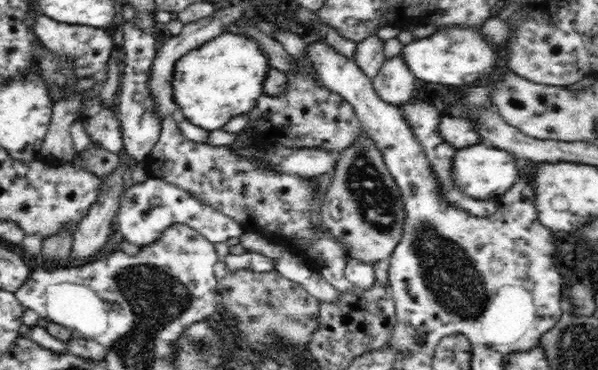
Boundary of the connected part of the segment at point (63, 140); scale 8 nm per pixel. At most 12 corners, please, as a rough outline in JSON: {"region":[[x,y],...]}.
{"region":[[72,96],[52,104],[41,157],[71,163],[69,130],[82,110]]}

